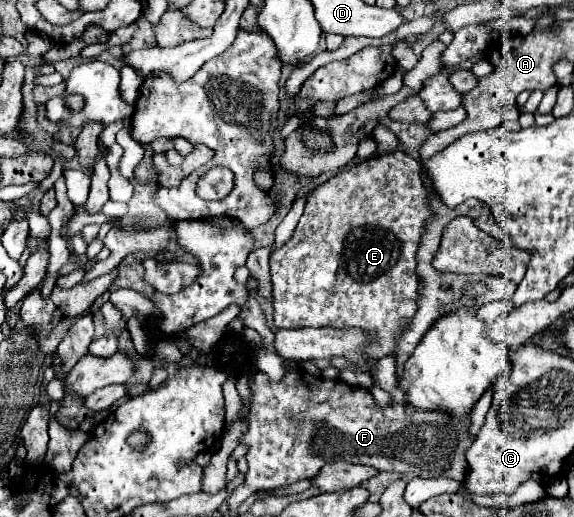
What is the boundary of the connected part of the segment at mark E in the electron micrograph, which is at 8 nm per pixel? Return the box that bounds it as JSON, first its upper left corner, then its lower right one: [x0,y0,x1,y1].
[269,150,435,358]

